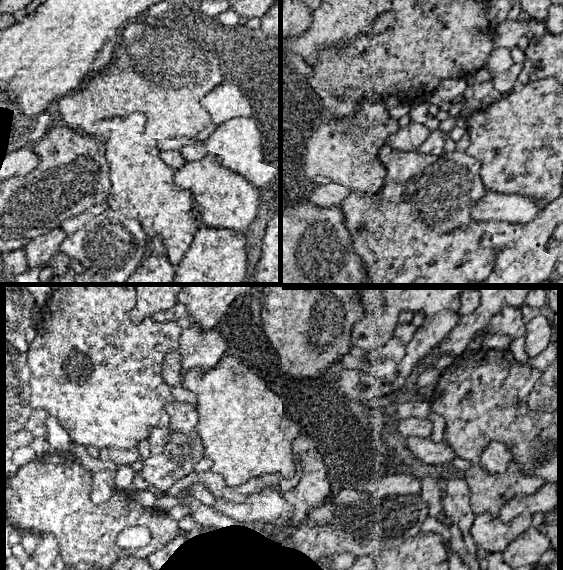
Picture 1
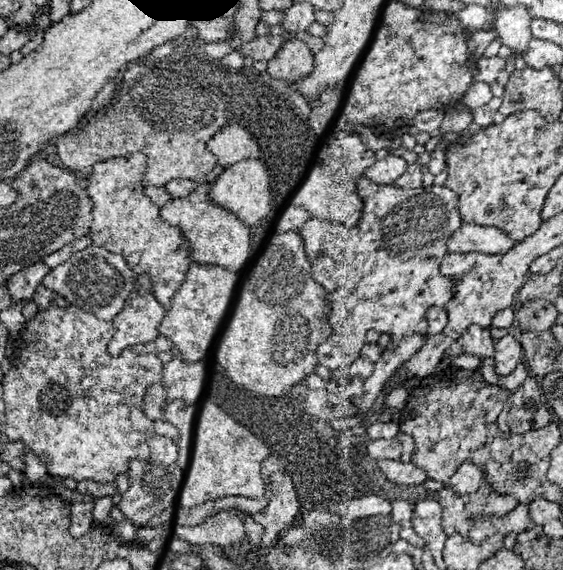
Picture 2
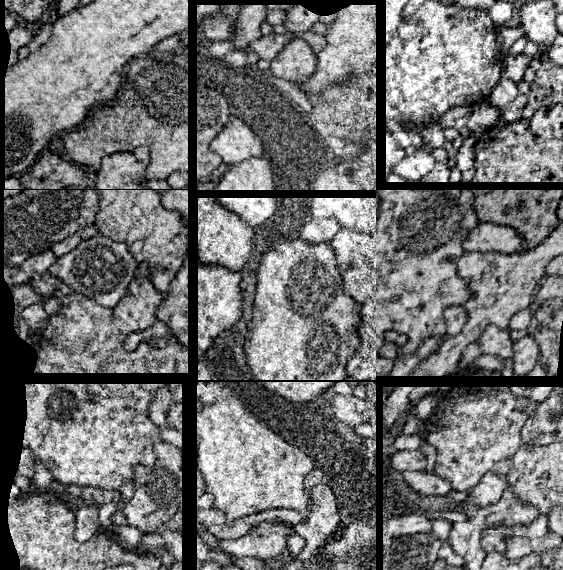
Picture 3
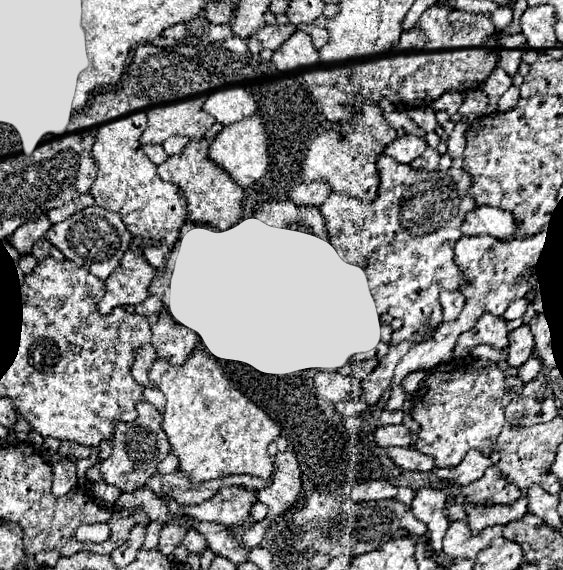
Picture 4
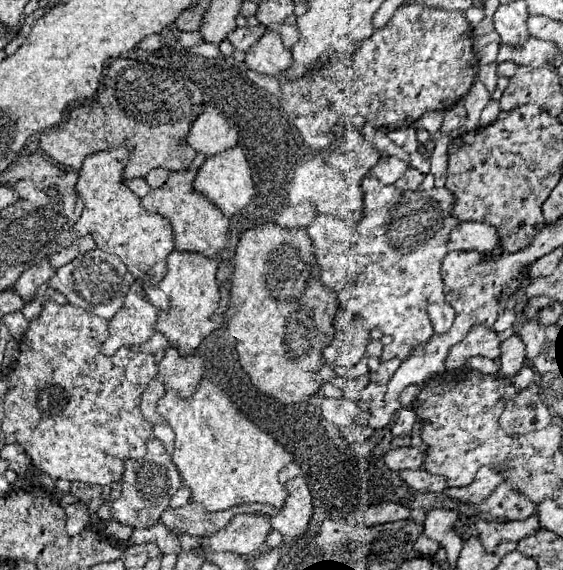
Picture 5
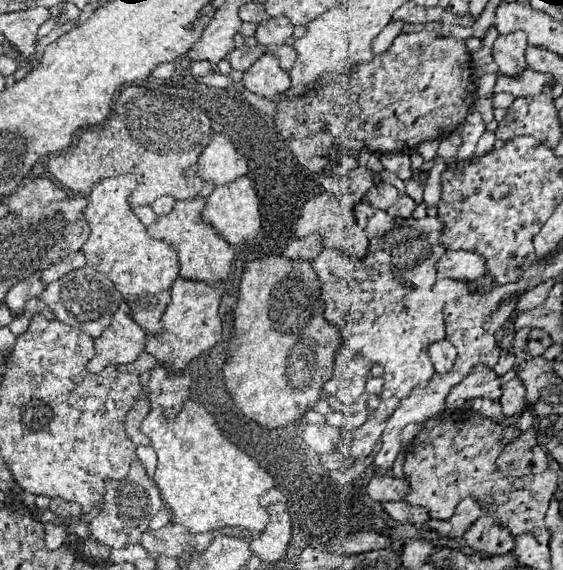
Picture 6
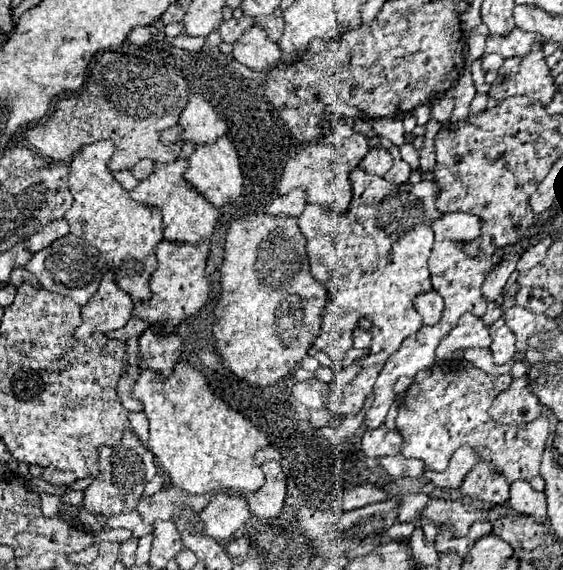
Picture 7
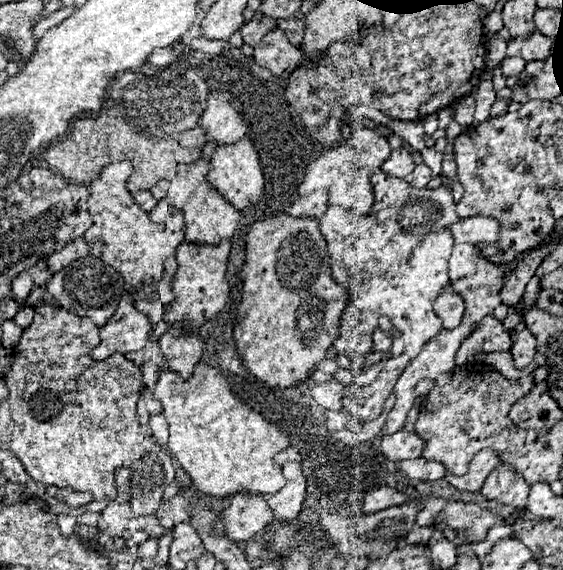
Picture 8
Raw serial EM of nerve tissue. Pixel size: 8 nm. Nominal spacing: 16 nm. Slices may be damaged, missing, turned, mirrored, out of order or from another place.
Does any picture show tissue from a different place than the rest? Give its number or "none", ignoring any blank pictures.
none

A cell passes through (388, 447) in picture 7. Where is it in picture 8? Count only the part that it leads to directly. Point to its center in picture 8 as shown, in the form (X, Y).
(404, 446)

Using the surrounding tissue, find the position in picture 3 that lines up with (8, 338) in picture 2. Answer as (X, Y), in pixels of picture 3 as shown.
(28, 334)

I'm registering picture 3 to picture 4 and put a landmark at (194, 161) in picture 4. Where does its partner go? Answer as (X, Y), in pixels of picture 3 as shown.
(203, 204)

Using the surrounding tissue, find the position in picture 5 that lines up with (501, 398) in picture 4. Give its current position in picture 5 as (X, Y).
(494, 407)

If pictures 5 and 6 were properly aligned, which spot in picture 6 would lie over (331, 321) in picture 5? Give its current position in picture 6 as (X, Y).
(332, 356)

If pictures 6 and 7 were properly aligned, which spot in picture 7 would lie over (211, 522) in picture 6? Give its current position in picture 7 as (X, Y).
(206, 483)

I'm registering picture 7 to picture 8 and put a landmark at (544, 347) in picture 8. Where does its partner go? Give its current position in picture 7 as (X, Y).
(524, 343)

